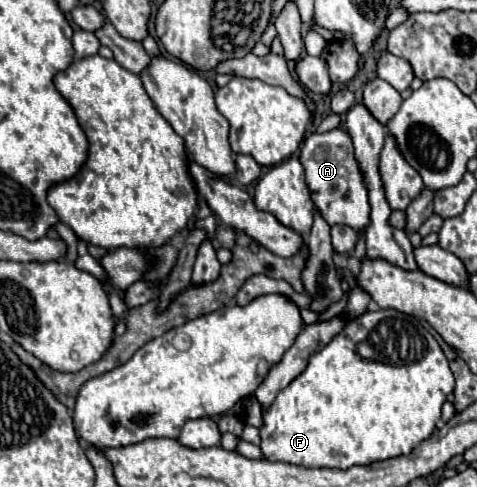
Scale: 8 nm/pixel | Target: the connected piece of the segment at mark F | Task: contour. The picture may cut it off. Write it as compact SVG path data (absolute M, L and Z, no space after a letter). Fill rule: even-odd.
M380 309L366 311L350 321L340 335L310 357L304 373L282 389L274 403L262 411L264 425L260 427L260 449L268 461L284 461L316 469L336 467L344 471L354 465L370 465L372 461L408 455L418 443L432 435L440 419L442 403L454 389L452 371L438 341L430 333L418 333L420 337L414 339L408 353L402 353L400 347L392 347L392 317L392 309ZM362 341L370 341L378 349L378 359L364 359L356 351Z

